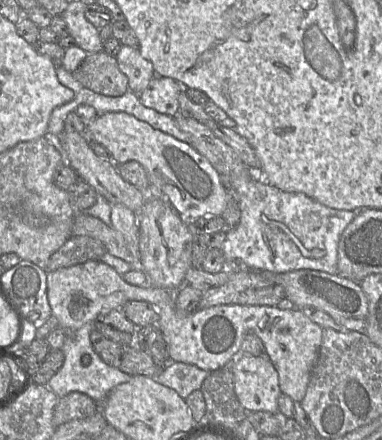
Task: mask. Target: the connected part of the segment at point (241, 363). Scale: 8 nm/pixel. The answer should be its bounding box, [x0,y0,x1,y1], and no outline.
[234,352,282,412]

